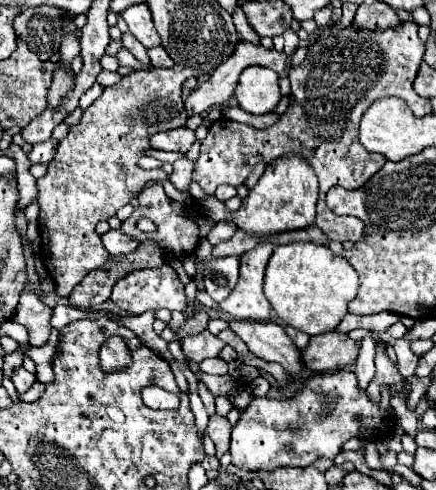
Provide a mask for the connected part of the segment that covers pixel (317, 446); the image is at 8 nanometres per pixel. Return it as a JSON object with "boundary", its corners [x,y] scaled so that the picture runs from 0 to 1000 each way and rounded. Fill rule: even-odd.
{"boundary":[[[807,753],[743,761],[711,769],[693,798],[670,814],[638,818],[615,810],[583,810],[537,867],[528,929],[541,953],[569,961],[706,953],[734,933],[766,937],[784,908],[821,888],[826,871],[853,871],[862,876],[867,892],[885,892],[899,880],[899,855],[890,839],[872,839],[867,822],[844,818],[839,802],[821,794],[821,778]],[[817,847],[830,847],[830,863],[817,859]]]}

